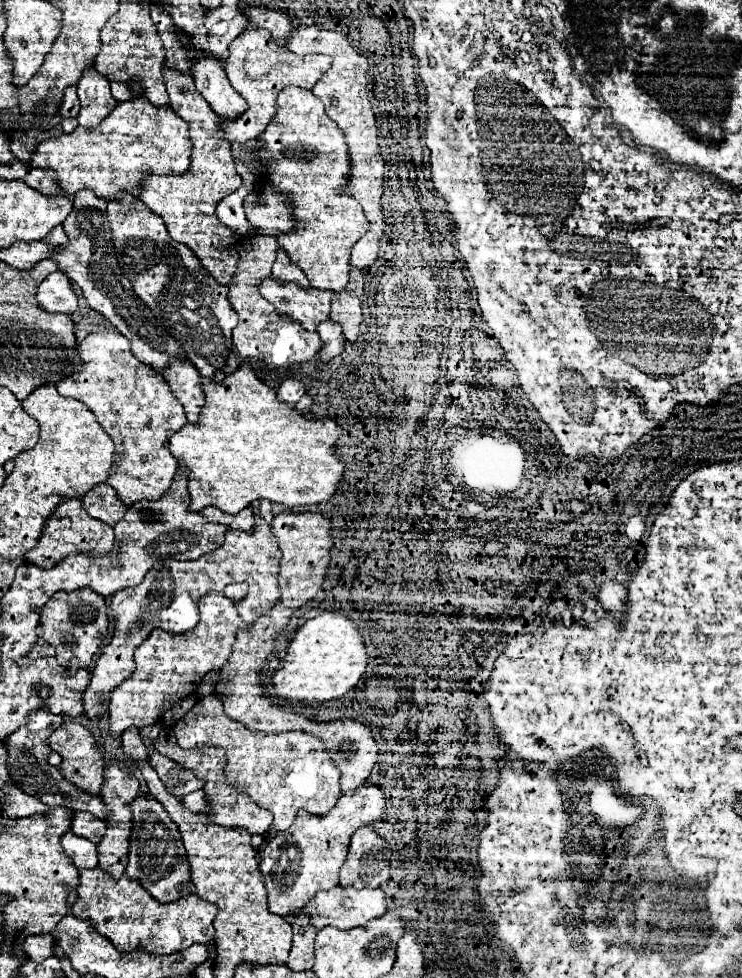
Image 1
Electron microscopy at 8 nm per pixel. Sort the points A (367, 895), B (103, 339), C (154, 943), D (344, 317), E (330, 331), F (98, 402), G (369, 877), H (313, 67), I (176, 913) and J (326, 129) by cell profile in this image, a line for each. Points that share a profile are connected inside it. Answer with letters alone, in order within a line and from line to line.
A
B F
C I
D
E
G
H
J

